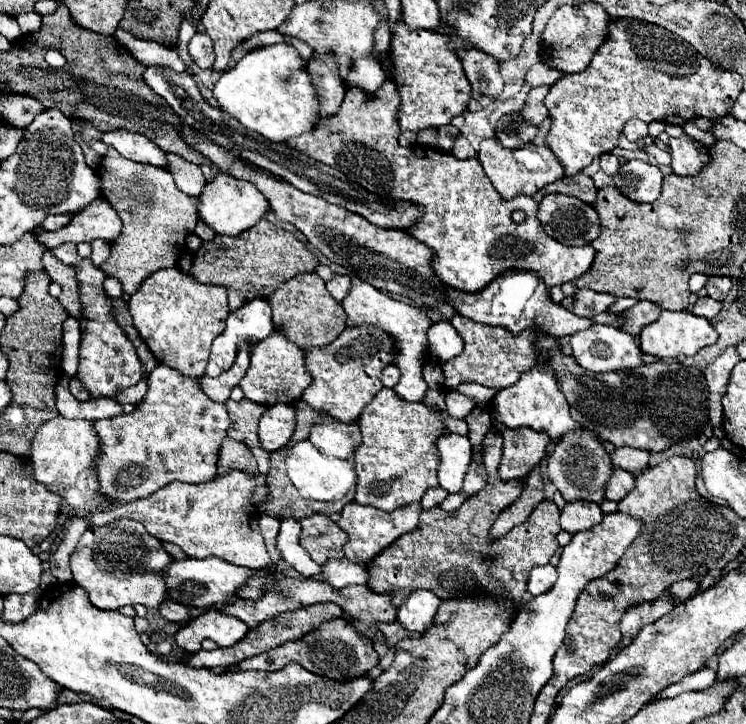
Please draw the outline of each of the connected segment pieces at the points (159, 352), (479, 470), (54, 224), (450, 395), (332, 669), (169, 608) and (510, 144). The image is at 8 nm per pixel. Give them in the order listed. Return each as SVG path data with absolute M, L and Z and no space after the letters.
M173 266L157 270L139 286L129 300L129 312L137 332L161 364L179 370L183 376L201 378L209 360L211 342L225 330L229 314L227 290L223 286L201 284Z
M473 458L471 464L469 464L469 470L467 470L467 476L465 476L463 492L465 492L467 496L473 496L473 494L477 494L485 484L487 484L487 472L485 472L483 460L481 460L481 458Z
M53 214L53 216L47 216L45 220L43 220L43 224L41 224L41 228L43 230L59 230L59 228L63 228L67 222L71 220L71 214Z
M451 390L447 392L447 412L453 416L453 418L465 418L469 416L469 412L475 408L475 400L457 392L457 390Z
M333 618L333 620L323 622L315 632L311 630L303 638L285 642L283 646L277 646L273 650L257 654L255 658L247 658L245 662L241 662L237 666L237 670L275 672L275 670L285 668L291 662L297 662L303 668L307 668L309 672L315 672L319 676L327 676L327 678L335 678L335 680L347 680L347 678L361 676L361 674L369 672L371 668L375 668L379 664L379 658L377 658L377 652L373 650L371 640L363 638L363 634L359 634L347 618Z
M163 600L161 606L159 606L159 614L169 620L169 622L187 622L191 616L189 616L189 608L183 606L183 604L177 604L173 600Z
M509 112L499 118L495 128L495 138L503 148L521 148L537 136L537 128L527 122L519 112Z

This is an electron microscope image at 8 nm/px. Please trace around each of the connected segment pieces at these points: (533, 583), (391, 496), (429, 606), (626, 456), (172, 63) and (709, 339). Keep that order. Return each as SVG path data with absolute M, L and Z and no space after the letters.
M547 564L547 566L535 566L531 570L529 582L527 582L529 594L531 596L539 596L539 594L551 590L551 586L555 584L555 578L557 578L555 566L551 566L551 564Z
M383 388L359 416L363 442L355 452L357 504L369 504L391 512L399 506L419 502L427 488L437 486L439 456L435 440L447 434L443 420L423 402L405 402L391 388Z
M415 590L409 598L399 606L397 620L413 632L423 632L431 626L441 600L429 590Z
M617 448L611 454L611 460L617 468L623 468L627 472L641 472L647 468L651 452L637 450L637 448Z
M117 28L113 36L123 48L127 48L145 66L169 66L176 72L184 72L187 68L175 48L167 48L157 42L135 38L131 32L123 28Z
M687 310L683 312L661 312L659 320L647 324L639 334L639 344L645 354L653 354L657 358L677 358L677 356L693 356L701 348L717 342L717 330L713 324L701 316L695 316Z

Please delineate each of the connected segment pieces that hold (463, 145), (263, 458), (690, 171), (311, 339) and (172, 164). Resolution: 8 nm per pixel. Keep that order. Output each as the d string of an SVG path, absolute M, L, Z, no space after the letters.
M461 134L461 136L457 138L457 142L453 144L451 154L453 154L455 158L477 158L477 152L473 150L473 146L467 142L467 138L465 138L463 134Z
M243 398L241 402L227 400L225 406L227 406L227 412L231 416L231 426L227 430L227 436L243 442L253 452L253 456L259 464L259 472L267 474L271 454L261 450L259 438L257 438L257 422L263 416L265 408L261 404L255 404L251 400L247 400L247 398Z
M683 134L683 138L671 138L669 148L673 156L671 168L679 176L697 176L711 160L709 148L693 140L689 134Z
M313 272L313 274L297 274L295 278L283 282L267 298L269 306L273 308L273 326L277 332L281 332L287 340L297 344L299 348L307 350L311 346L327 346L331 344L343 330L345 330L345 310L341 304L331 298L331 294L325 288L325 282Z
M167 154L165 170L171 172L177 188L187 196L197 196L201 192L201 188L205 186L205 176L199 170L199 166L183 160L177 154Z

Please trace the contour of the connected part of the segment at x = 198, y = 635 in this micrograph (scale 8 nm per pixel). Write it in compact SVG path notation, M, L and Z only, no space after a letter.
M207 610L189 620L175 632L175 642L181 650L196 653L205 638L215 640L219 646L233 646L247 634L247 626L237 618L225 616L219 610Z

